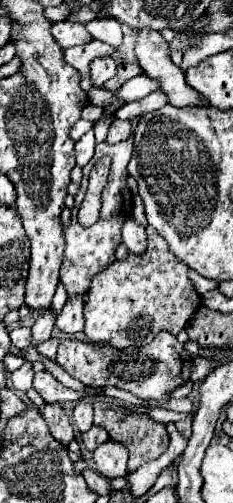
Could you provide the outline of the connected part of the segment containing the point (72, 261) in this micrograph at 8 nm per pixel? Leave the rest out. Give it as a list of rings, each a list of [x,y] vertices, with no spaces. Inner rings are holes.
[[[132,137],[128,141],[122,141],[122,143],[116,143],[116,145],[108,145],[108,143],[98,143],[96,145],[96,153],[92,157],[92,165],[104,157],[104,155],[110,155],[112,157],[112,167],[110,167],[110,175],[108,175],[108,183],[106,187],[102,189],[102,209],[100,209],[100,219],[84,229],[78,225],[76,221],[76,213],[78,213],[78,207],[86,195],[86,187],[88,187],[88,181],[86,181],[86,167],[82,169],[84,177],[82,177],[82,183],[80,183],[80,189],[74,197],[74,207],[72,207],[72,223],[68,227],[64,227],[64,237],[66,237],[66,253],[64,253],[64,263],[62,263],[62,269],[60,269],[60,281],[62,285],[66,287],[66,293],[68,293],[68,299],[72,297],[78,297],[78,295],[86,295],[88,289],[90,289],[90,281],[96,273],[104,271],[108,265],[112,265],[114,261],[114,251],[116,247],[122,243],[122,225],[126,219],[130,219],[130,209],[132,209],[132,195],[130,195],[130,189],[128,189],[128,161],[130,161],[130,155],[132,155]]]

